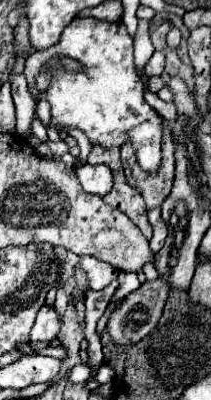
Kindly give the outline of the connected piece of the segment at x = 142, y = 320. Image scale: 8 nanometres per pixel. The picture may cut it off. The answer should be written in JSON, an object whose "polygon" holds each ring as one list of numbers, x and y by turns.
{"polygon":[[159,278,155,282,143,282,137,290,125,296,107,322,111,340,115,344,137,344,143,340,157,326,169,290,165,280]]}

